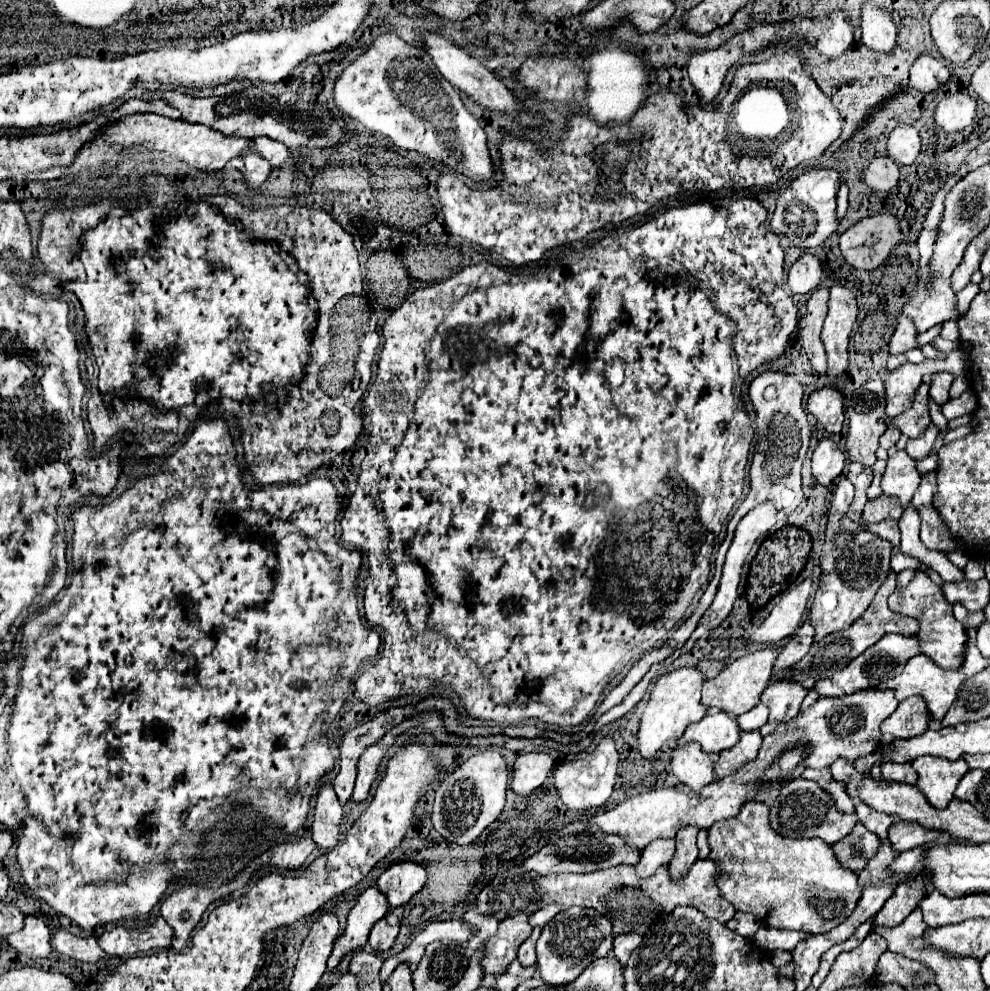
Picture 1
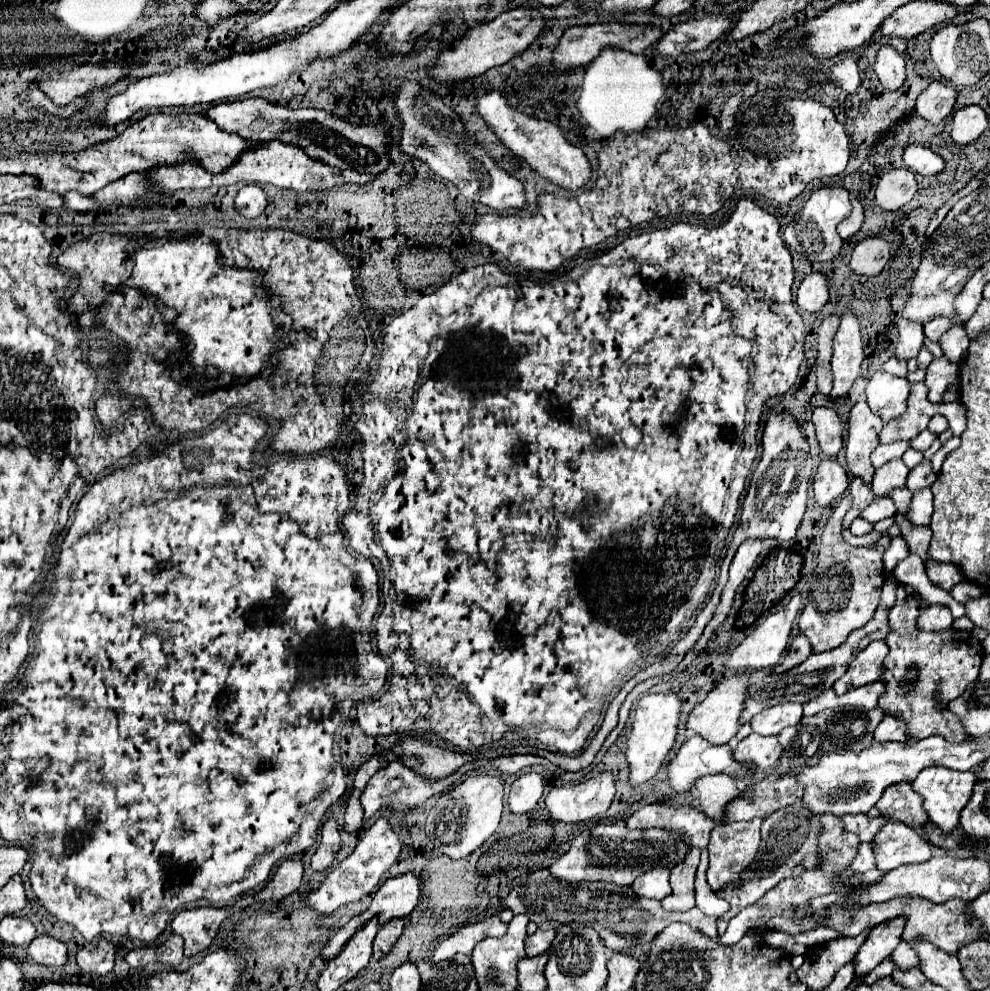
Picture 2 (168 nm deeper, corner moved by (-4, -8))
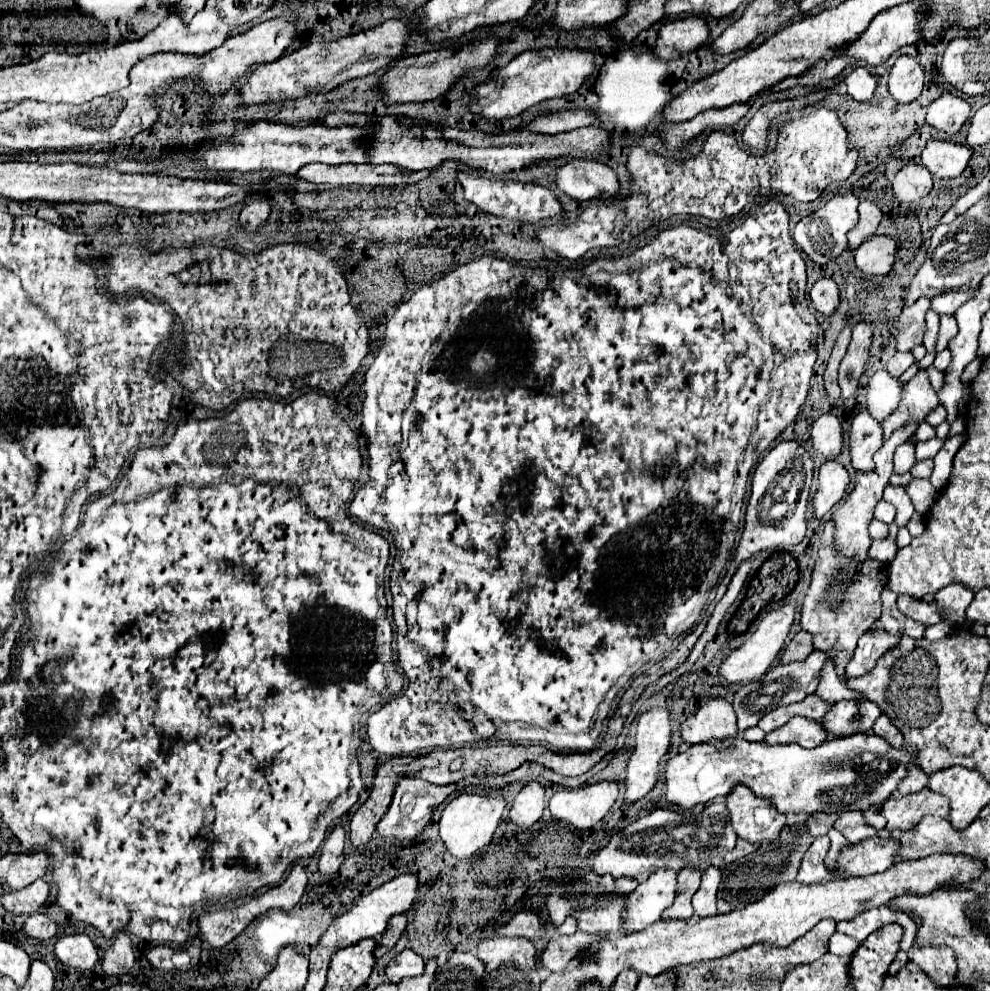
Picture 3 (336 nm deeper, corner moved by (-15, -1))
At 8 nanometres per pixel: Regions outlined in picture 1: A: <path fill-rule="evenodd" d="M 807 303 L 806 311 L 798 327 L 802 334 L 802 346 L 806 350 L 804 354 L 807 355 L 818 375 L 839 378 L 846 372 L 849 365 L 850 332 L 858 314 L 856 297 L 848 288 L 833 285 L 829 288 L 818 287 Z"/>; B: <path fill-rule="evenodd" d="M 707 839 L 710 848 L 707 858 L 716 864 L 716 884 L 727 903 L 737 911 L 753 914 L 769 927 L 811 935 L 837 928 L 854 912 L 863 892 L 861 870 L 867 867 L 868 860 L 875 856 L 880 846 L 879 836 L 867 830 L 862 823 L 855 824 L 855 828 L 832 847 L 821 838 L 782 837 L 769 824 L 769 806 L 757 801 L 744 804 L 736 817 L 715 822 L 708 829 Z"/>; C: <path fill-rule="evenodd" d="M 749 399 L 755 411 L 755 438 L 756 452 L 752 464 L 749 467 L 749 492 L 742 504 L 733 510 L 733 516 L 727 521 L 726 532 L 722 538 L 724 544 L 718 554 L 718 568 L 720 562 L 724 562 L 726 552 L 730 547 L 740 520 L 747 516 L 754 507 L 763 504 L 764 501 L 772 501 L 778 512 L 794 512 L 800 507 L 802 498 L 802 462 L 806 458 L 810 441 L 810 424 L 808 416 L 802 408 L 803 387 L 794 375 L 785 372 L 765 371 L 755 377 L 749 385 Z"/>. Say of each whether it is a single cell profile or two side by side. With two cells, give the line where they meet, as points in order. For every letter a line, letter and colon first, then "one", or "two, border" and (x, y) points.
A: two, border (829, 288), (828, 309), (820, 330), (820, 338), (826, 356), (827, 374)
B: two, border (832, 847), (834, 855), (839, 862), (849, 870), (859, 874)
C: one

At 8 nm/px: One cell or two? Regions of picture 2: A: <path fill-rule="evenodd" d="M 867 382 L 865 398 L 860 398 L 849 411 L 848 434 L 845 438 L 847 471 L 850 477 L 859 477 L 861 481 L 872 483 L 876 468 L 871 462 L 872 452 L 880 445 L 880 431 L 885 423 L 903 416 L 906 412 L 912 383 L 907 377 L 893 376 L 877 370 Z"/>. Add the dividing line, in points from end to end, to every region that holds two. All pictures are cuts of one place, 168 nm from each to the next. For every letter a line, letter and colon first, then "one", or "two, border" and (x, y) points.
A: two, border (865, 398), (867, 404), (879, 415), (884, 423)

